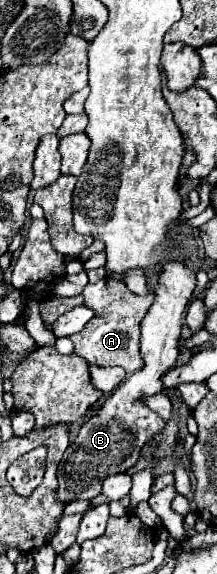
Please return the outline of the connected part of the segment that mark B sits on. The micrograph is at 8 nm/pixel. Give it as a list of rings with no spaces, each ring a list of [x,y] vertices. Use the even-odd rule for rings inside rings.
[[[164,265],[156,285],[156,299],[146,317],[142,319],[140,353],[144,359],[144,369],[140,369],[114,389],[114,393],[102,403],[98,413],[80,427],[74,443],[64,451],[62,461],[58,465],[56,495],[60,503],[66,505],[78,497],[92,499],[100,495],[102,481],[108,475],[124,473],[130,467],[134,467],[144,443],[148,443],[154,433],[160,433],[164,429],[164,419],[158,417],[150,407],[146,407],[144,397],[162,391],[162,375],[170,371],[170,367],[174,367],[178,361],[182,315],[192,299],[194,285],[196,275],[188,271],[184,265]]]

